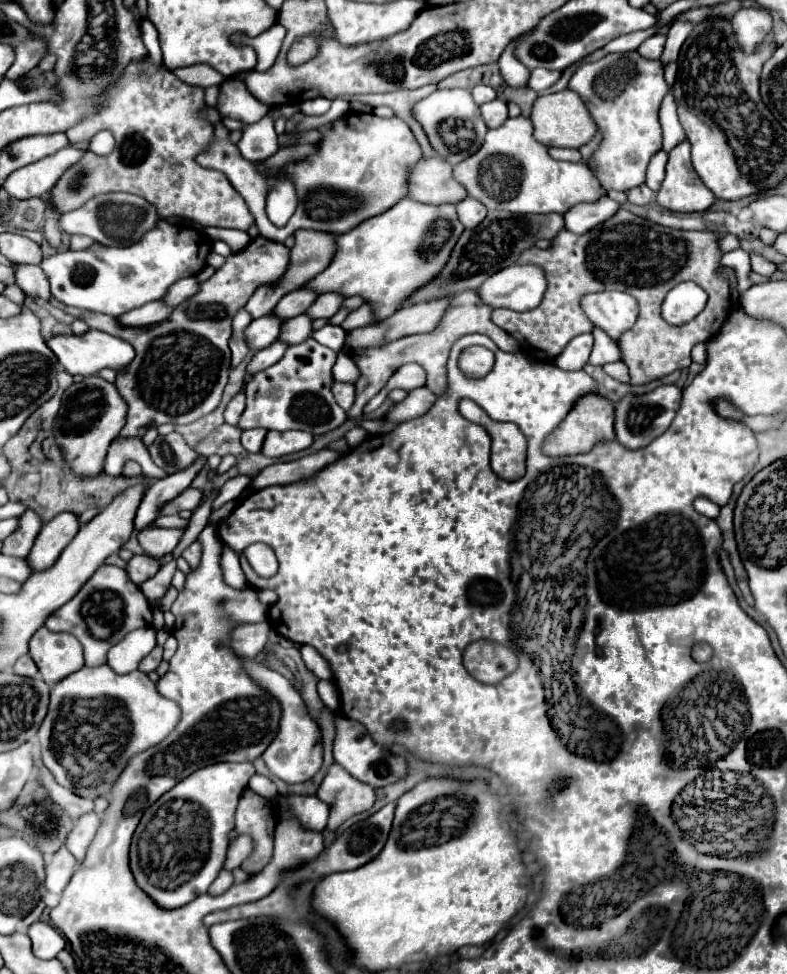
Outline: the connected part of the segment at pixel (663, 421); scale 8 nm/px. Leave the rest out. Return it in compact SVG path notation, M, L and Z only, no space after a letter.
M661 385L645 395L623 397L619 403L615 403L615 433L619 433L619 443L623 443L627 449L639 449L649 445L669 427L679 409L679 401L681 389L677 385Z

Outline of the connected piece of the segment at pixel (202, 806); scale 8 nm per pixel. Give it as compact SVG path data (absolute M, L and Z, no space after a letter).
M215 763L195 771L189 779L177 783L171 791L161 795L141 817L131 843L131 871L137 885L163 909L181 907L195 897L207 893L217 873L223 869L229 833L235 825L235 809L241 791L247 787L249 777L255 773L253 763Z

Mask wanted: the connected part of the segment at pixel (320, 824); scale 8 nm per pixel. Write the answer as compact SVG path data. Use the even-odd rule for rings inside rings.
M289 795L287 799L291 803L291 811L303 823L303 827L315 829L315 831L323 831L325 829L327 817L329 817L329 807L323 801L319 801L315 795L313 797Z

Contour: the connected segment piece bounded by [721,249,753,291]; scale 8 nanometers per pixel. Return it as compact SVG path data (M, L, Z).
M735 249L735 251L729 251L721 257L721 265L725 267L731 267L737 275L737 289L739 291L745 291L749 289L753 283L749 281L749 271L751 271L751 261L749 261L749 255L743 251L743 249Z

